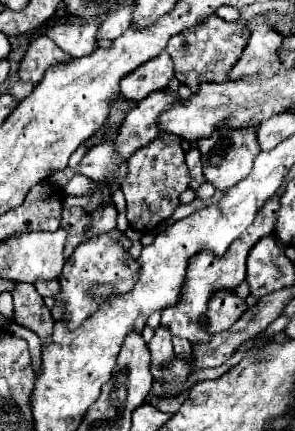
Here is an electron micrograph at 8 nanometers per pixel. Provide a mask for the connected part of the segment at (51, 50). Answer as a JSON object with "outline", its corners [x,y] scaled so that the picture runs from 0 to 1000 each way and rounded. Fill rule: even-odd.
{"outline":[[[136,84],[102,102],[81,139],[68,144],[68,186],[129,195],[169,153],[217,148],[224,139],[237,139],[237,125],[203,116],[163,84]]]}

